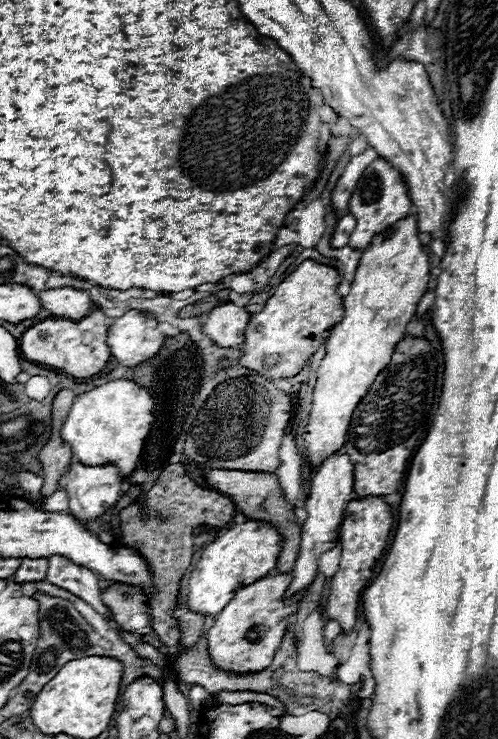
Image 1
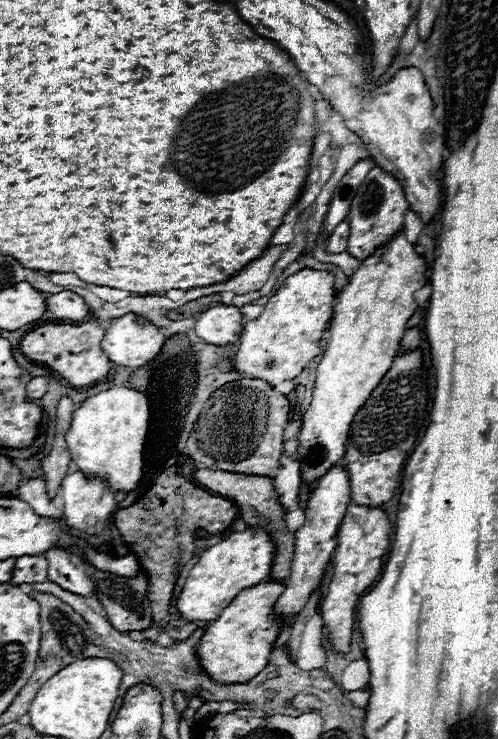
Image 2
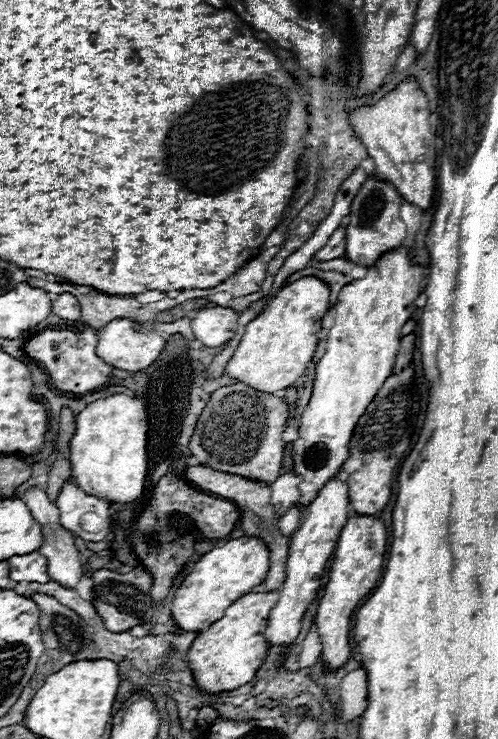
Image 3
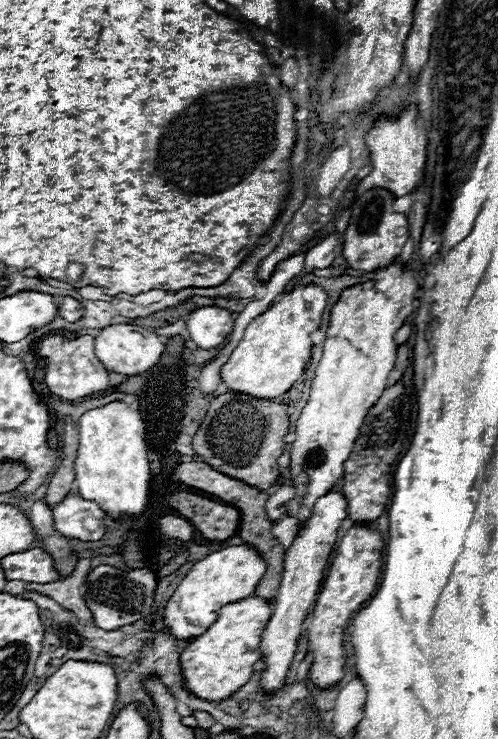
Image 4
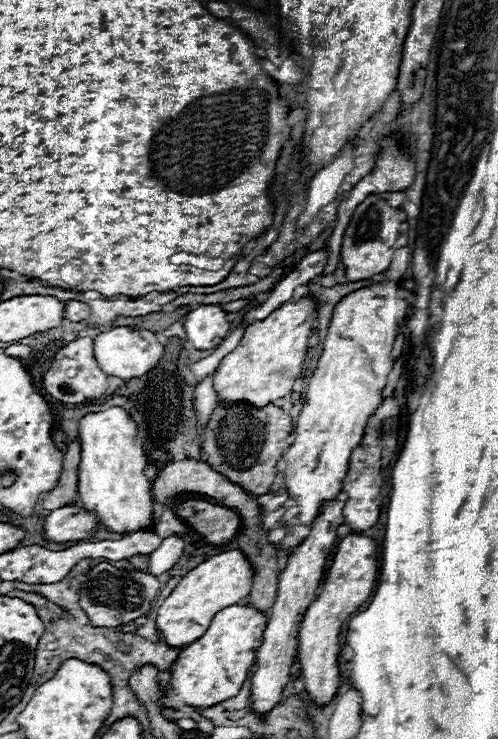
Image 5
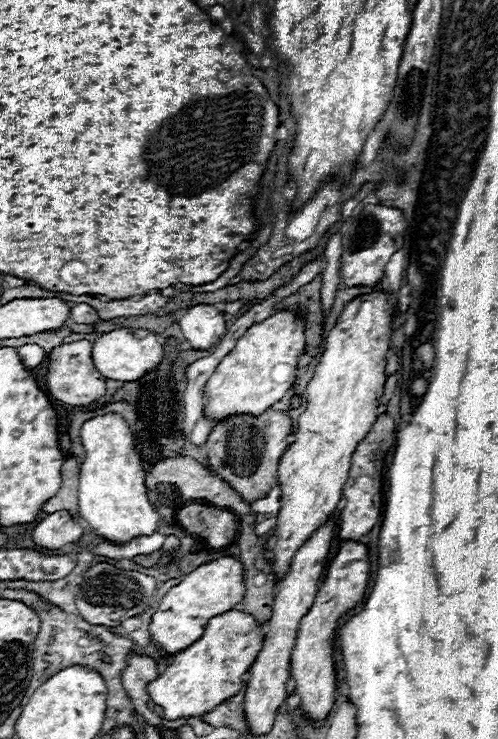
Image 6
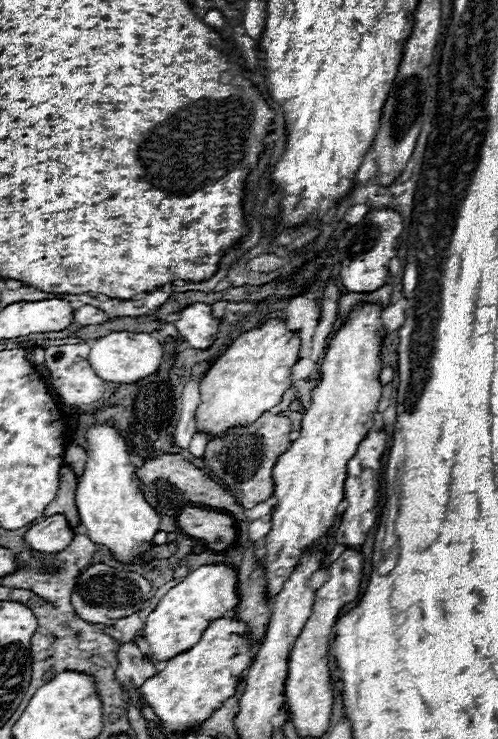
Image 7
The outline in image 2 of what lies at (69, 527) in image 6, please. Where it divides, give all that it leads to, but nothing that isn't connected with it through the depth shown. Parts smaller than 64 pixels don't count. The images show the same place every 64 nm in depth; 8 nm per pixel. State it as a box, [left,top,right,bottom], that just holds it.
[60,472,116,536]

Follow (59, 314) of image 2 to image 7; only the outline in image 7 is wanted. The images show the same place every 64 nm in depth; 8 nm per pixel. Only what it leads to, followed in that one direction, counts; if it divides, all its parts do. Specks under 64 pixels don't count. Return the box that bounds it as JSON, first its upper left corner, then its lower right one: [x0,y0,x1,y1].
[74,304,110,326]

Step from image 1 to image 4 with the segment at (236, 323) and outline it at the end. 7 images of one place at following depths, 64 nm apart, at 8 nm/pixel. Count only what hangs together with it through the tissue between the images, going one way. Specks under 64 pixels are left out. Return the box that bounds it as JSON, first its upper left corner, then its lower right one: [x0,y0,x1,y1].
[186,306,234,350]

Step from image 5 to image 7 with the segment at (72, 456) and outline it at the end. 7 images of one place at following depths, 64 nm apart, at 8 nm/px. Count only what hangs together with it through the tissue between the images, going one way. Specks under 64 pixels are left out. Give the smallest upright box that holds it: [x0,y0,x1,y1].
[44,466,80,530]

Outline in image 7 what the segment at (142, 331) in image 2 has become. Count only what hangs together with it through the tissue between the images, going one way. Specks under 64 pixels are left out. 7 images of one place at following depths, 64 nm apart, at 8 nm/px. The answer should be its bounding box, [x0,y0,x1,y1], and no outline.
[88,332,162,384]

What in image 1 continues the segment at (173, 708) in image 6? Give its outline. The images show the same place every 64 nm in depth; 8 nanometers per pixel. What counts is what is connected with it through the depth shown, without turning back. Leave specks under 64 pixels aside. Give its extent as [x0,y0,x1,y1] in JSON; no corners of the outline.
[206,574,298,676]

